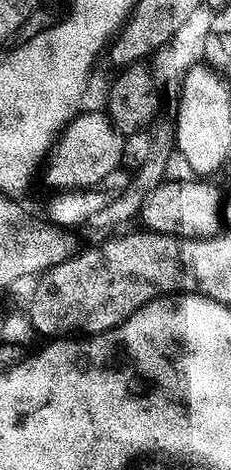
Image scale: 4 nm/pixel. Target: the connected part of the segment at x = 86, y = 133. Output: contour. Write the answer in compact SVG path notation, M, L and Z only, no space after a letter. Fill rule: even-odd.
M102 110L99 111L91 111L86 115L86 113L80 113L75 116L74 119L71 120L70 123L67 124L66 127L63 128L60 136L55 141L54 147L51 148L49 152L49 158L45 163L45 171L47 167L47 179L52 183L52 188L55 189L89 189L94 185L102 184L103 179L105 177L109 177L109 173L113 173L114 171L120 170L121 164L123 163L123 140L124 136L120 135L118 131L115 130L114 123L111 122L110 118Z

